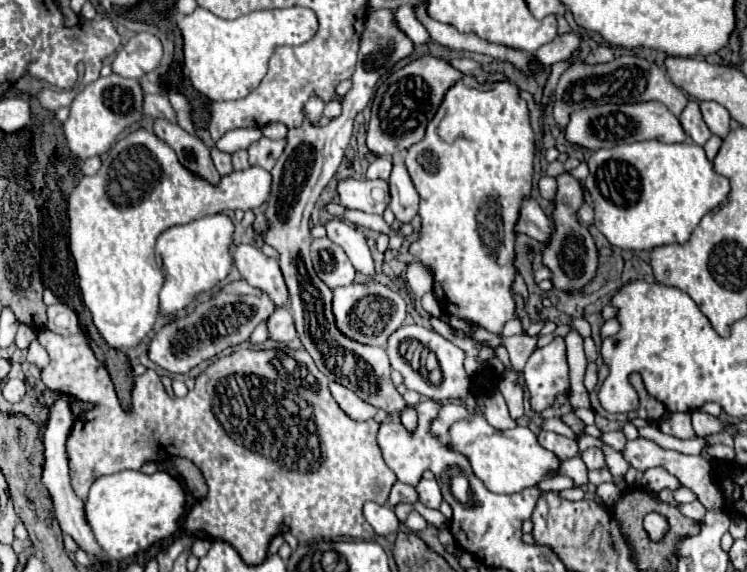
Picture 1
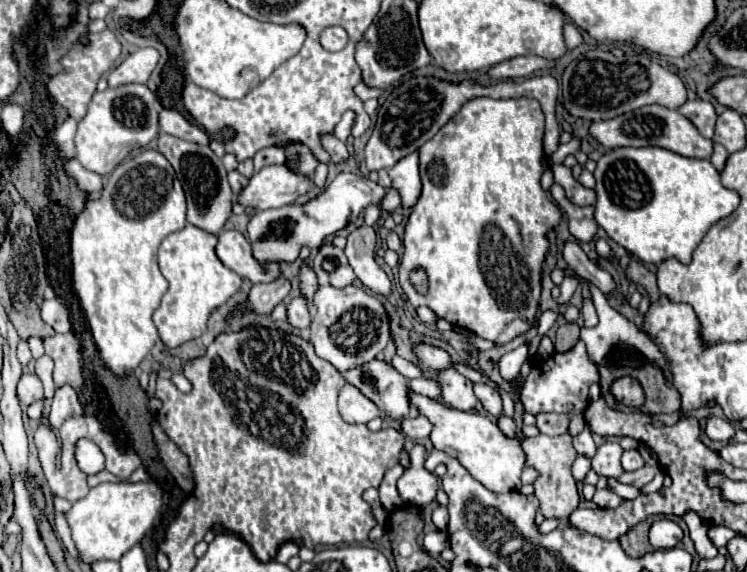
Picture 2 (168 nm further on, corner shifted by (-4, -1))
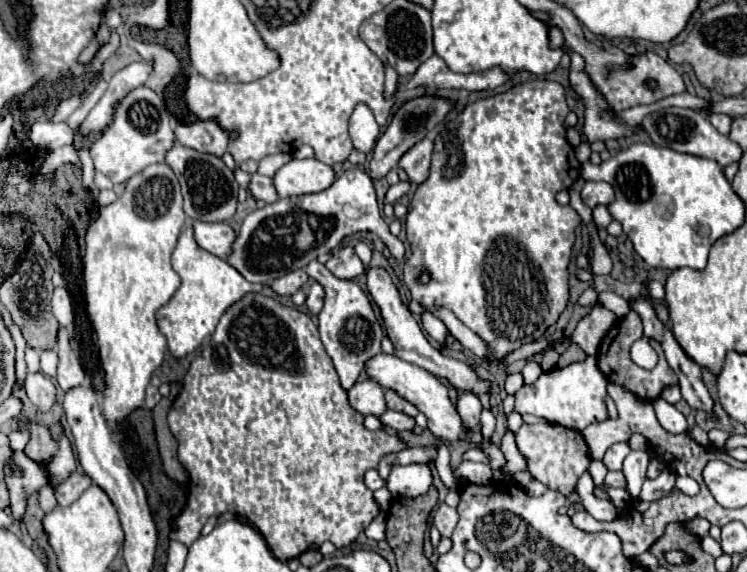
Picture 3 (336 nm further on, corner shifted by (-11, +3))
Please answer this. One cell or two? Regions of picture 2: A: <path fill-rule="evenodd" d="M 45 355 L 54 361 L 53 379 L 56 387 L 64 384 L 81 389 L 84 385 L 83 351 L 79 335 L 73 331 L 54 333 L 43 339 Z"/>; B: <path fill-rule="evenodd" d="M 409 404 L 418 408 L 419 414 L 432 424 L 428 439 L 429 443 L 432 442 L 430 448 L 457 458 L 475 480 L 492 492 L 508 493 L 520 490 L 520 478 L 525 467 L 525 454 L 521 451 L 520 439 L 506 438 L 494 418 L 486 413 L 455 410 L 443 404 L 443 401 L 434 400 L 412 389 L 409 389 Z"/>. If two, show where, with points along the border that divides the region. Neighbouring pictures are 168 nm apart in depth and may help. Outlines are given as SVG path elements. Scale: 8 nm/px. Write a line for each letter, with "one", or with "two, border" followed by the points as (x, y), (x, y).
A: one
B: one

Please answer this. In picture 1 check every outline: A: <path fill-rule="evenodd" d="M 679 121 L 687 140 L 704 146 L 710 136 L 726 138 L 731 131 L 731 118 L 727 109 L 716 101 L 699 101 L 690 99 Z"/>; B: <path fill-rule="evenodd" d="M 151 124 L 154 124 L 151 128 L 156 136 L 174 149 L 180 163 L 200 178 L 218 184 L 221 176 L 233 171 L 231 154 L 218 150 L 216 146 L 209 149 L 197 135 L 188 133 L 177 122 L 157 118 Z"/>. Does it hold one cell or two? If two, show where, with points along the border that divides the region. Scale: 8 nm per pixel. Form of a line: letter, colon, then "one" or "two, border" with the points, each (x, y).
A: two, border (699, 102), (701, 117), (712, 133)
B: two, border (209, 149), (213, 164), (221, 175)

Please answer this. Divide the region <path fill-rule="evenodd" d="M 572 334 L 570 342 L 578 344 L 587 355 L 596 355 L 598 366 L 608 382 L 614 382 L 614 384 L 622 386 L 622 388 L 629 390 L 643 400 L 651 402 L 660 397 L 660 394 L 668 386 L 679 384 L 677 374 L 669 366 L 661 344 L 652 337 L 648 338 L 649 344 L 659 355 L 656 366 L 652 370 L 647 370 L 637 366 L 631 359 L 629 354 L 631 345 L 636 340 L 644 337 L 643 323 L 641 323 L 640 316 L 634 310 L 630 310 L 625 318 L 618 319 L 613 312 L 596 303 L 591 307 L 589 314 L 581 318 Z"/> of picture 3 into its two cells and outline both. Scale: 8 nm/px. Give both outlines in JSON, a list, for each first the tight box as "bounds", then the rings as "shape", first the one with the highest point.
[{"bounds":[570,303,618,355],"shape":[[[596,303],[591,307],[589,314],[583,316],[577,324],[570,342],[578,344],[587,355],[596,355],[603,337],[611,330],[616,321],[618,318],[613,312]]]},{"bounds":[596,310,679,402],"shape":[[[630,310],[629,314],[627,314],[625,318],[618,319],[613,327],[611,327],[611,330],[607,332],[606,336],[603,337],[596,358],[599,368],[601,369],[601,372],[603,372],[605,378],[607,378],[608,382],[614,382],[614,384],[622,386],[625,390],[629,390],[629,392],[635,394],[635,396],[651,402],[652,400],[655,400],[655,398],[660,397],[660,394],[662,394],[665,388],[678,385],[679,381],[677,379],[677,374],[675,374],[675,371],[671,369],[671,366],[669,366],[669,363],[667,362],[661,344],[652,337],[648,338],[649,344],[659,355],[656,366],[652,368],[652,370],[647,370],[642,367],[640,368],[633,362],[629,350],[636,340],[643,337],[644,328],[640,316],[638,316],[634,310]]]}]

